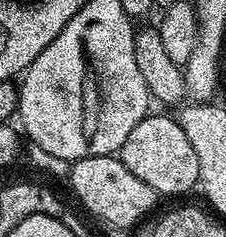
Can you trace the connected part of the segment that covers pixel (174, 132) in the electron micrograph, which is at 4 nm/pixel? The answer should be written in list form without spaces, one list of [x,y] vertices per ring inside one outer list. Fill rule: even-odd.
[[[150,113],[145,116],[135,129],[131,129],[131,137],[123,141],[119,157],[139,181],[147,181],[158,196],[181,195],[198,186],[199,161],[195,157],[195,149],[191,149],[191,141],[187,141],[187,133],[179,129],[176,118]]]

